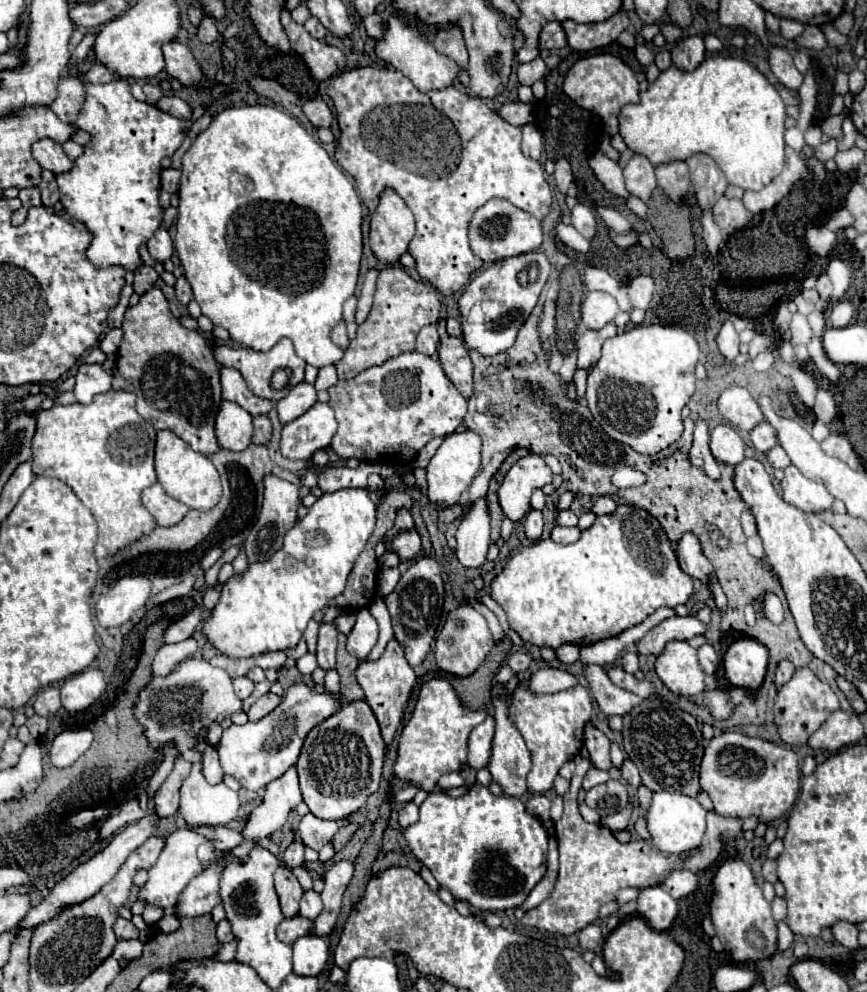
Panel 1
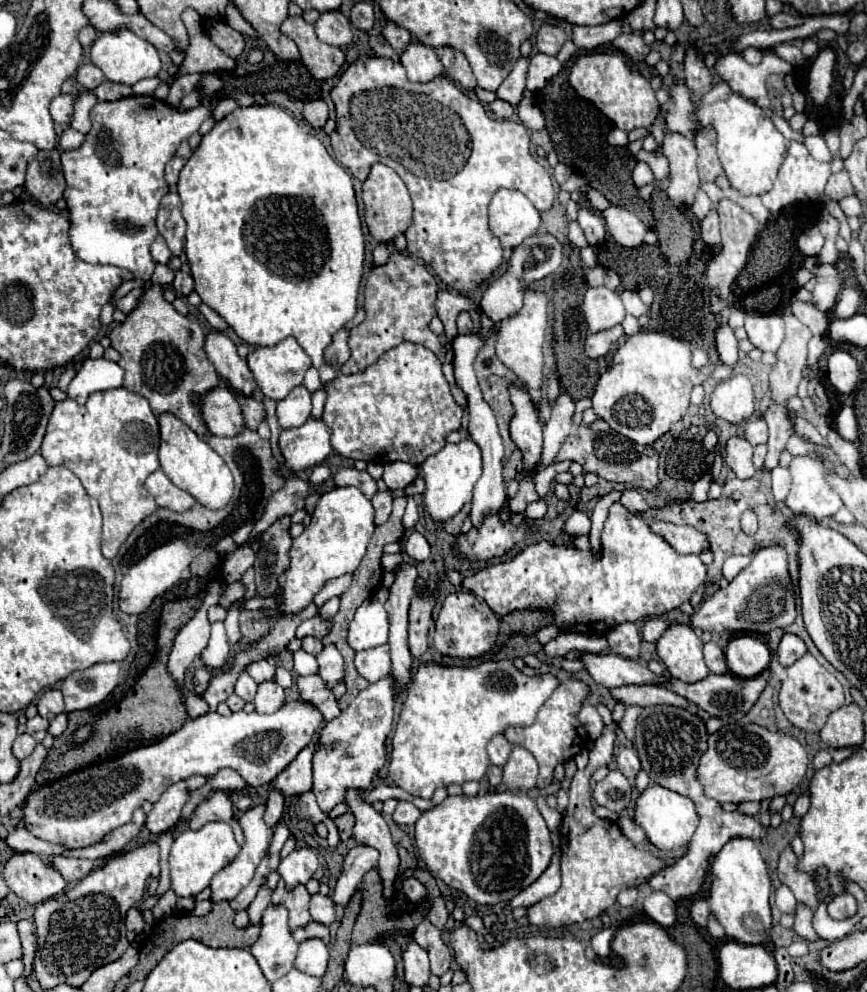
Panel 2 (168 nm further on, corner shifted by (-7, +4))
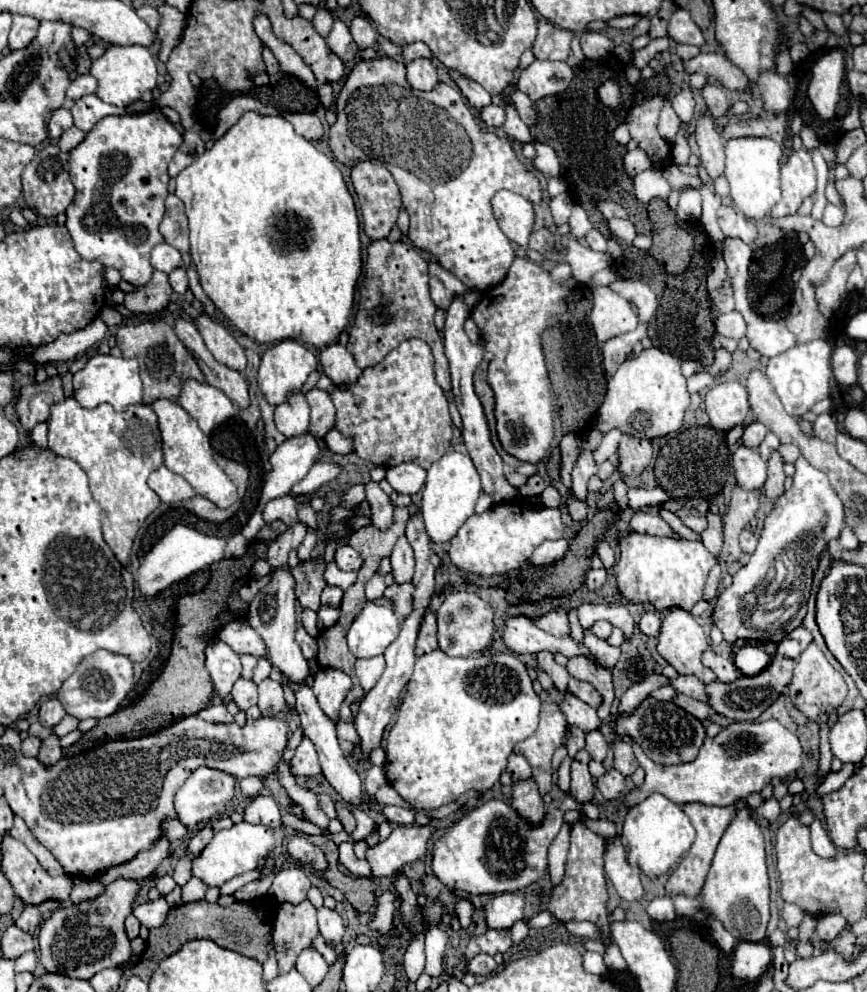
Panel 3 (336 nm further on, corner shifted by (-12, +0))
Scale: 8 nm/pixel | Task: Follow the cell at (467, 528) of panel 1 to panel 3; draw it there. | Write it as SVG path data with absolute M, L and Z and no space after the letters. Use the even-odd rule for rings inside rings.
M454 300L450 304L450 308L446 310L446 328L444 328L444 346L446 346L446 358L450 362L450 374L452 374L452 392L454 392L454 400L456 400L456 406L462 414L462 438L464 438L464 444L468 448L468 454L482 478L482 490L486 494L492 496L494 504L500 504L500 502L512 502L512 500L518 500L520 498L520 492L518 488L514 488L506 478L504 478L504 462L500 458L500 454L496 452L494 444L492 444L492 434L490 434L490 426L488 426L488 420L486 420L486 414L484 414L484 408L480 406L480 398L476 396L474 392L474 372L478 368L478 364L482 362L482 356L484 356L484 344L472 344L470 338L466 336L464 332L464 320L468 318L468 310L466 306L462 304L462 300Z

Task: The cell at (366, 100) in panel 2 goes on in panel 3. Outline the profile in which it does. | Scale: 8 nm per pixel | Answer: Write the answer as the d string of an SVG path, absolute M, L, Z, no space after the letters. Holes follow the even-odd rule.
M394 58L360 60L338 94L336 110L338 120L330 128L330 148L336 160L350 168L362 160L376 160L392 172L402 192L402 204L410 216L408 238L412 244L432 254L440 266L478 292L486 292L504 282L516 254L492 214L494 194L498 190L514 190L520 196L528 196L534 204L544 202L544 188L538 176L518 158L512 142L494 134L494 130L482 128L464 102L462 92L450 84L438 82L434 90L416 90L414 94L406 82L404 62Z

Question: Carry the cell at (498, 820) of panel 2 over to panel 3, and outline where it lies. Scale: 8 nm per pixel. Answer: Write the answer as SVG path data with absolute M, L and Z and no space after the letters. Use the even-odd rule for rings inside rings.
M567 796L561 807L550 808L544 814L544 820L540 824L532 824L514 810L514 806L506 804L504 800L488 800L468 812L464 812L446 832L434 842L432 850L432 870L438 876L438 880L448 890L462 890L468 894L504 894L504 892L518 892L526 886L538 882L548 872L548 848L552 840L556 838L560 826L563 824L563 813L568 810L582 810L590 819L599 819L598 807L592 802L580 804L571 796Z

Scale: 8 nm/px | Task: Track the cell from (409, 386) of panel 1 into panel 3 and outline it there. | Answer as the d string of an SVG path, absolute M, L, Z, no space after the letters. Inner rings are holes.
M406 340L394 348L382 362L366 368L362 376L352 384L338 384L330 392L336 406L334 428L354 442L354 454L362 460L392 468L402 462L416 462L422 468L430 468L432 462L440 460L450 450L452 440L452 418L448 412L448 400L444 390L440 390L434 376L434 356L424 340Z

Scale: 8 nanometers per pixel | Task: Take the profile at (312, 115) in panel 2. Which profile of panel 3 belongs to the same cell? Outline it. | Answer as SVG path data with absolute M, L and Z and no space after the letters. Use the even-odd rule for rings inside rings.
M280 112L280 116L284 116L294 126L294 130L300 136L308 138L308 140L318 140L324 134L322 122L320 122L320 118L316 114L310 114L310 112L296 112L296 114Z

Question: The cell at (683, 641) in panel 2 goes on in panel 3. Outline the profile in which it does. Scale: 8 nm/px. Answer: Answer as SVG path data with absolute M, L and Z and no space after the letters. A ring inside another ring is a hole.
M672 608L664 616L662 628L660 628L660 634L658 634L658 652L670 666L676 668L676 672L680 676L690 676L692 674L692 676L700 678L702 682L714 682L716 680L716 674L700 662L700 656L706 648L708 648L708 640L704 636L704 630L700 628L700 624L694 620L694 616L688 610Z

